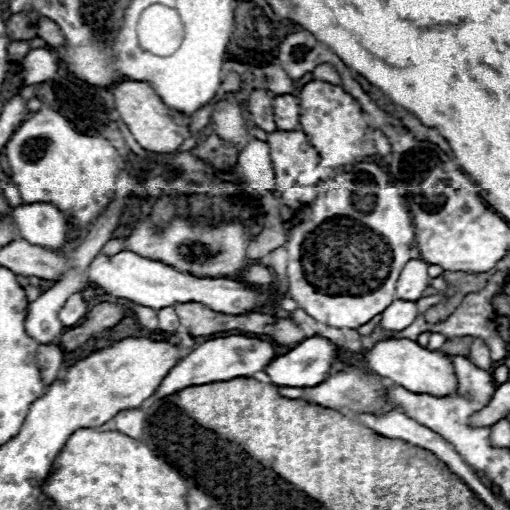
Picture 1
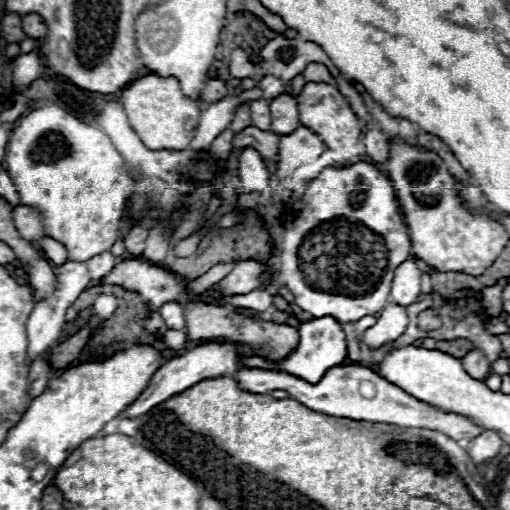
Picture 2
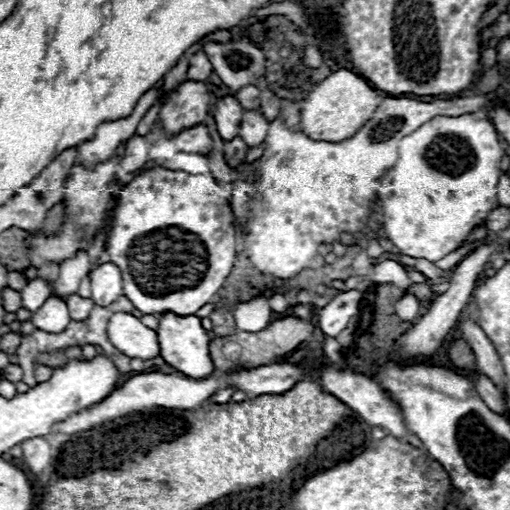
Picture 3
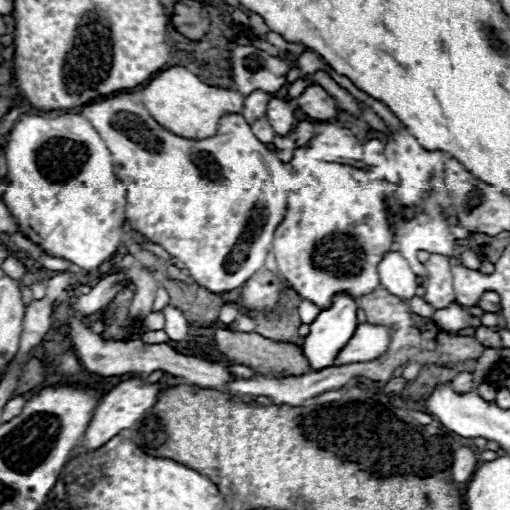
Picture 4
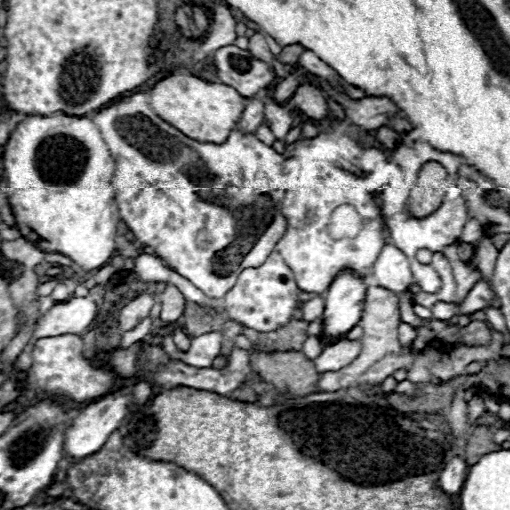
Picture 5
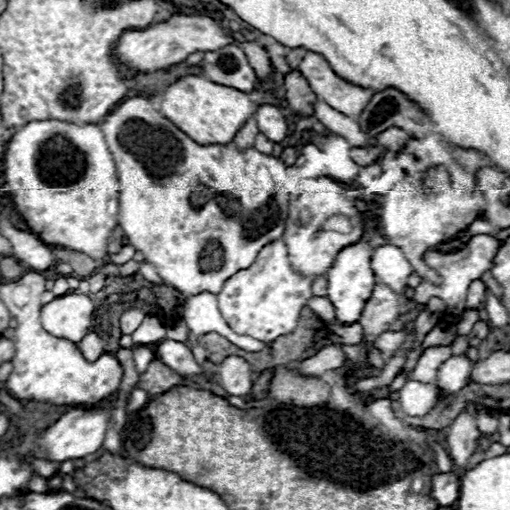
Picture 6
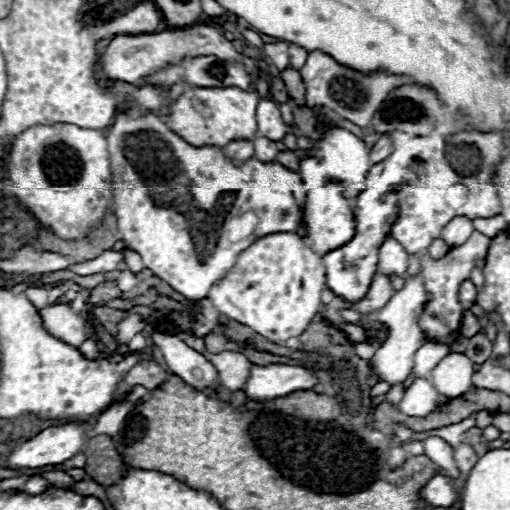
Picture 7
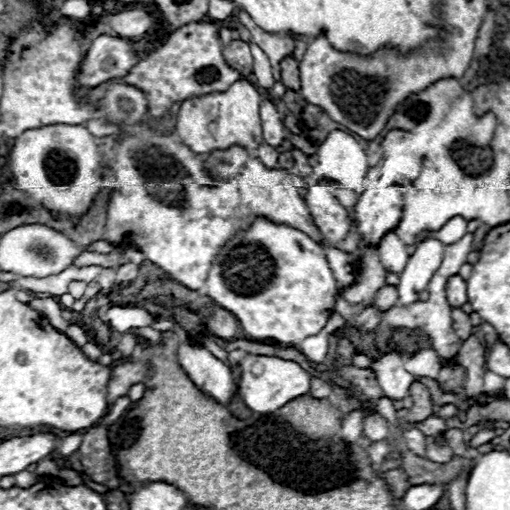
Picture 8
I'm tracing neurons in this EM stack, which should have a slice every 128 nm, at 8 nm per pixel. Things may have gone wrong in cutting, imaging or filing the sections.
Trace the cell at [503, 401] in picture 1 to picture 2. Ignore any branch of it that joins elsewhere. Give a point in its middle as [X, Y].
[342, 394]

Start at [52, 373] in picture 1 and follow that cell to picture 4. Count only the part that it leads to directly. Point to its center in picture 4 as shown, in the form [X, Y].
[15, 407]

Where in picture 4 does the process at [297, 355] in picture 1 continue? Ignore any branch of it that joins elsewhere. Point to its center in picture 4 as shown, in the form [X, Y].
[332, 330]

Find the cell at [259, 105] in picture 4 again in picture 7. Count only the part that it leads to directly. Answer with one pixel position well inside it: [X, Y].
[240, 152]

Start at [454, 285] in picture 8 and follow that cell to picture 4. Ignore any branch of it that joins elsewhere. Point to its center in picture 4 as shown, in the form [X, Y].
[490, 302]

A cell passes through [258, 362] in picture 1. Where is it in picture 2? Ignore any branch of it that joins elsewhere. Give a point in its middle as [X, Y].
[206, 362]

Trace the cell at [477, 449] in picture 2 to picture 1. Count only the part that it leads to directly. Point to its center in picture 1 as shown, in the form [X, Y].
[502, 436]

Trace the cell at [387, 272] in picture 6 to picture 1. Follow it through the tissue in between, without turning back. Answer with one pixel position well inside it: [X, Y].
[410, 287]

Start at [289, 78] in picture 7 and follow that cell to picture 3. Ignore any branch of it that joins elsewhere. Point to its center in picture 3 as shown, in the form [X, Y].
[188, 105]

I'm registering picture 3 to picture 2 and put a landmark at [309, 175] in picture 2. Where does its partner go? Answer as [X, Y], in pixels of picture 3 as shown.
[202, 180]

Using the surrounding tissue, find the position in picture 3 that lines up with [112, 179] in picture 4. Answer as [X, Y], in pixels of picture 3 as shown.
[396, 180]

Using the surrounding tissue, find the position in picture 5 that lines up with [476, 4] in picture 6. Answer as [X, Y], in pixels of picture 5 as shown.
[473, 0]

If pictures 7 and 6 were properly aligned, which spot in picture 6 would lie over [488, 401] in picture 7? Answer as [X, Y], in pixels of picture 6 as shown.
[489, 404]

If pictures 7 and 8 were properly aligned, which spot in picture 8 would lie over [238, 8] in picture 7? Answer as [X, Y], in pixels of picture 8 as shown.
[240, 6]

